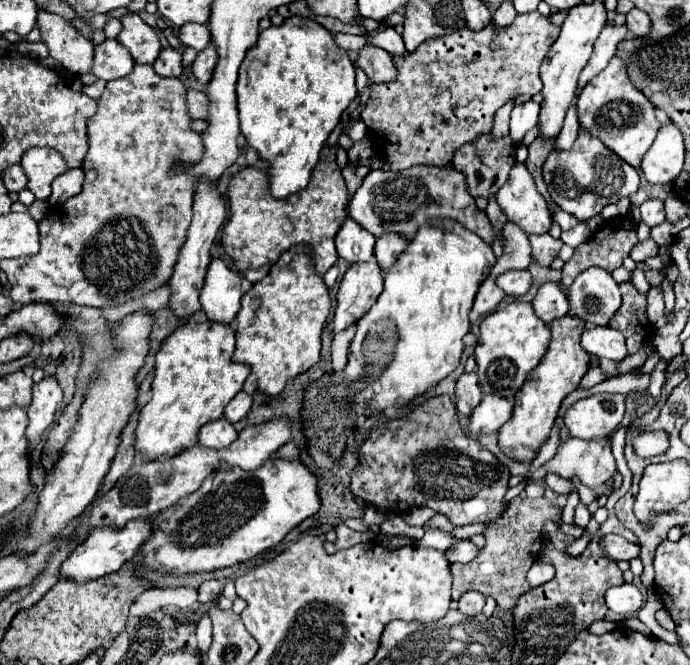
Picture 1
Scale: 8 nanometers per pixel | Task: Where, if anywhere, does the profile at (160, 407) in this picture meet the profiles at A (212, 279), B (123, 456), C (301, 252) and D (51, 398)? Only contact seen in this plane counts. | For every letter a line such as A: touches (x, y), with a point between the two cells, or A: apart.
A: touches (218, 321)
B: touches (135, 428)
C: touches (233, 353)
D: apart

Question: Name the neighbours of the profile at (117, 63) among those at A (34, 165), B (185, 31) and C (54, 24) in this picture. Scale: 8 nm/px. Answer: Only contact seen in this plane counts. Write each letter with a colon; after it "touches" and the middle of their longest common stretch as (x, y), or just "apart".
A: apart
B: apart
C: touches (92, 58)

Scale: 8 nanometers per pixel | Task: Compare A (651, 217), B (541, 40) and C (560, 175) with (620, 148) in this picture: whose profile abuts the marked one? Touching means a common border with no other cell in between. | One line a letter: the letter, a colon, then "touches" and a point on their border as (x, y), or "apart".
A: apart
B: apart
C: touches (609, 148)

